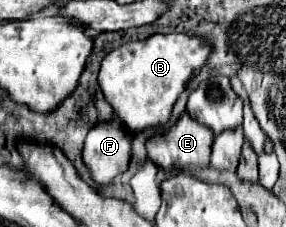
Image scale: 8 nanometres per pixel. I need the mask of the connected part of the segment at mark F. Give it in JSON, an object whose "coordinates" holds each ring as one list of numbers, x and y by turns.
{"coordinates":[[118,119,96,123,86,137,82,157,96,183,112,183,130,165,132,135]]}

